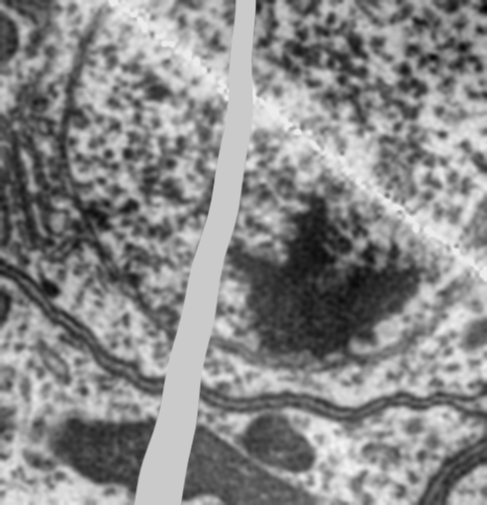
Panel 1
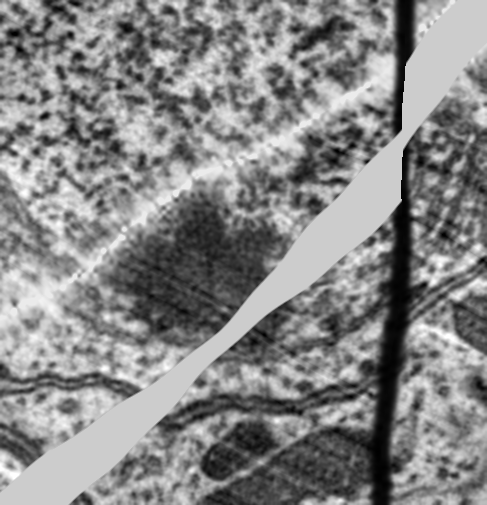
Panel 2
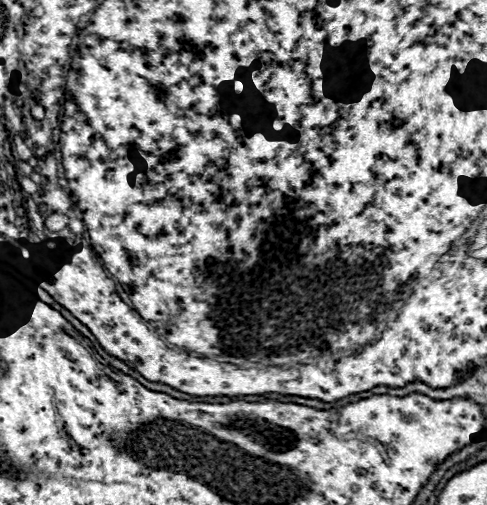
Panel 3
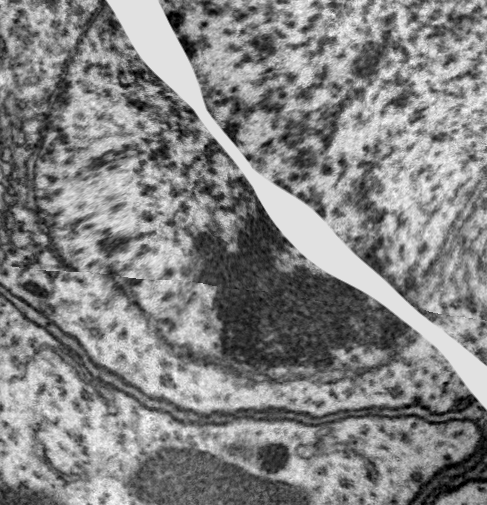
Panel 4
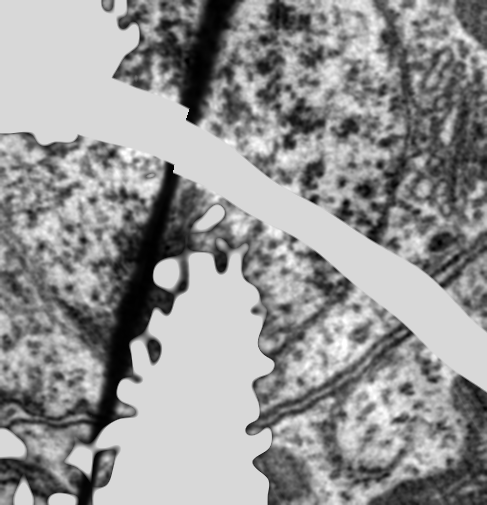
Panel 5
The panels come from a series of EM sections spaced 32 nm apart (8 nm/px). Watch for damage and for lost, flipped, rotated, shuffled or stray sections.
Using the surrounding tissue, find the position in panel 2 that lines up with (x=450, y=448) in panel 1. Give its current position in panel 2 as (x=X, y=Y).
(x=32, y=429)

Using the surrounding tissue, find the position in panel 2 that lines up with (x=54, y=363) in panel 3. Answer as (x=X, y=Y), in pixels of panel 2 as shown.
(x=406, y=381)

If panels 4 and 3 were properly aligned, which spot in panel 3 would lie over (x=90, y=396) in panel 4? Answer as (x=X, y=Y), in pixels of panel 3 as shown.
(x=101, y=377)

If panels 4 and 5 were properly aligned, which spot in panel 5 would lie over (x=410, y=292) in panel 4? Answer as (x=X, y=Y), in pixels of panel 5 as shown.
(x=86, y=325)

